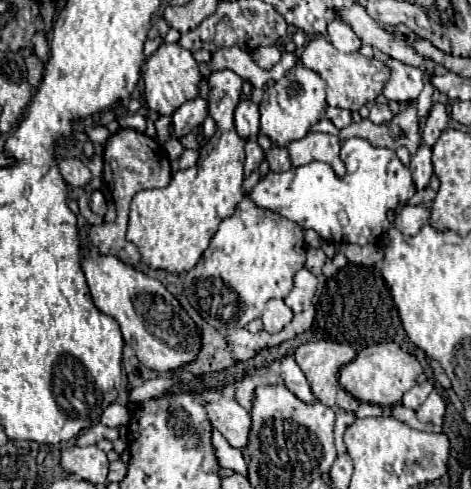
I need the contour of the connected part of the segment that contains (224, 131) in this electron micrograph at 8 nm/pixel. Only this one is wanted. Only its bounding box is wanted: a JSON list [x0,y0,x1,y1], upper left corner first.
[126,69,244,273]

